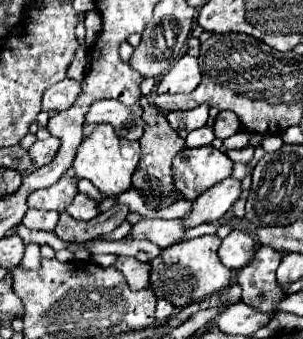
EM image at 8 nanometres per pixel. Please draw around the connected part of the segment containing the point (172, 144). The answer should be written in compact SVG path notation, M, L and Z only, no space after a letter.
M141 95L139 103L145 113L143 113L143 121L145 121L145 133L139 139L141 143L141 161L133 173L133 187L137 189L137 193L143 199L167 199L175 193L175 185L173 185L173 177L171 177L171 161L173 157L185 149L185 139L181 139L167 123L165 115L155 109L151 103L148 102L147 97Z

